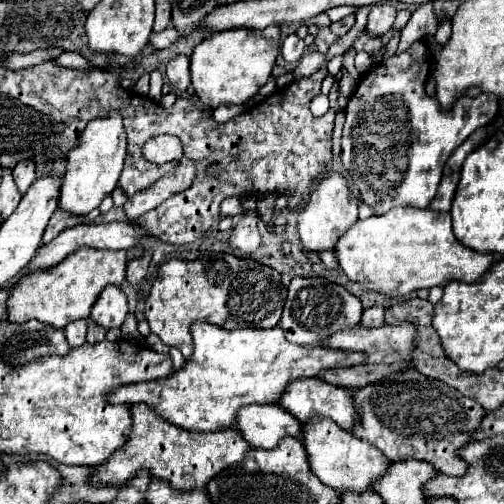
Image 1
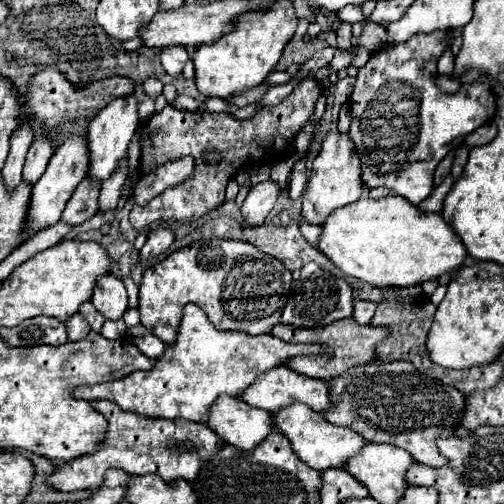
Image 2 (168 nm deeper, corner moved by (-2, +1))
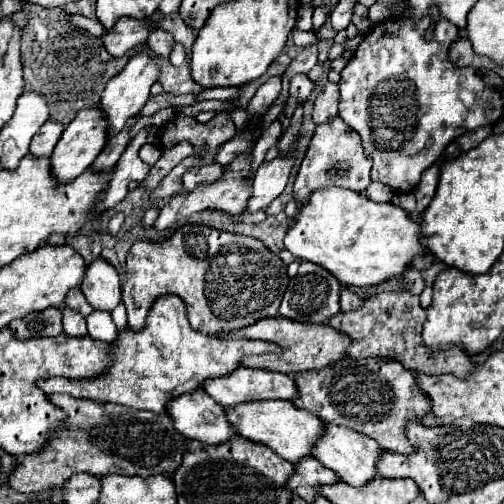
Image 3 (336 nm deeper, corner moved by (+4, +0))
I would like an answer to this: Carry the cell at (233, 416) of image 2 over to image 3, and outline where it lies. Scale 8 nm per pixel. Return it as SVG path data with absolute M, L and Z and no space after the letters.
M204 390L174 398L168 414L180 434L204 444L222 444L238 434L226 418L226 408L214 402Z

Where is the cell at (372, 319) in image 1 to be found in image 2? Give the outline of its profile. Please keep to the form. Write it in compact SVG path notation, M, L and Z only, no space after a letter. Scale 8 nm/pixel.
M354 299L354 313L352 313L352 319L360 325L368 325L372 315L374 315L374 309L376 309L376 303L370 303L370 301L362 301L362 299Z

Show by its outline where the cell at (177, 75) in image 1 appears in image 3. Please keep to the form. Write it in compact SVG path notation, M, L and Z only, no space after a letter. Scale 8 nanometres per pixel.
M154 30L150 36L148 36L148 46L152 50L152 54L160 60L170 60L170 52L172 52L172 46L174 46L174 40L172 40L172 34L166 32L166 30Z

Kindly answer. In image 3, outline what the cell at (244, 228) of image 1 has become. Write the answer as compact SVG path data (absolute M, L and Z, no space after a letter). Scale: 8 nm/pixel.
M296 150L290 154L290 158L274 158L272 162L264 162L254 178L252 184L252 198L248 200L248 214L266 210L266 206L278 196L282 194L282 190L286 188L288 176L290 176L290 168L294 164L294 154Z

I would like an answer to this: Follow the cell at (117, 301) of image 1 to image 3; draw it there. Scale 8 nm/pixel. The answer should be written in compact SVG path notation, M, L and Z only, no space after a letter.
M98 258L88 266L80 290L82 294L86 292L86 300L92 308L102 312L112 312L122 298L118 272L104 258Z

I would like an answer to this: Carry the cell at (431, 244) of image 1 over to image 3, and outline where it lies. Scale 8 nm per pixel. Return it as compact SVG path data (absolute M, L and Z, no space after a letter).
M346 188L316 190L310 202L298 208L298 218L290 226L284 238L284 246L296 258L320 264L322 268L330 270L344 286L374 286L378 282L402 276L414 258L428 254L426 246L422 246L422 226L406 210L392 202L372 202L366 196L350 192Z

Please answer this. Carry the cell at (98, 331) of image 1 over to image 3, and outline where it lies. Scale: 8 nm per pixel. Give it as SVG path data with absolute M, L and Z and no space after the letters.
M72 288L68 294L66 294L66 306L72 308L72 310L78 310L80 314L84 314L84 318L88 318L92 314L92 306L86 302L84 294L80 292L80 288Z

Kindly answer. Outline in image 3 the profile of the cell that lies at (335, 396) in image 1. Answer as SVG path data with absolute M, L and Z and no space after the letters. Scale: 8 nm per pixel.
M244 366L236 368L230 376L208 380L204 384L204 390L226 408L254 400L298 398L298 386L292 376Z

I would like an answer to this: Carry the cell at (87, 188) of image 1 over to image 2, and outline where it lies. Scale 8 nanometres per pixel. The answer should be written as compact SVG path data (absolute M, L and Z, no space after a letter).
M132 95L128 97L116 97L112 99L104 109L98 111L98 115L90 121L88 127L88 147L90 147L90 171L88 177L94 177L98 181L106 181L114 169L118 167L118 161L124 157L128 143L138 127L138 99Z

